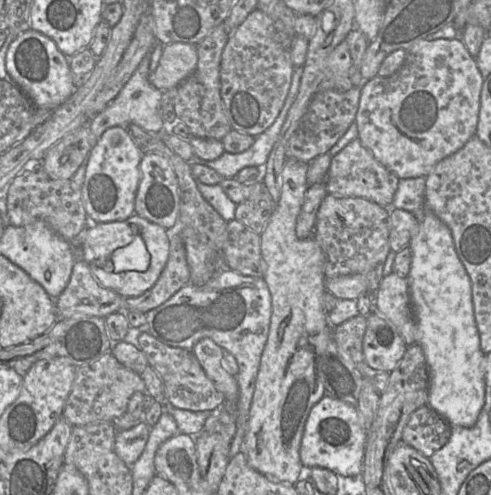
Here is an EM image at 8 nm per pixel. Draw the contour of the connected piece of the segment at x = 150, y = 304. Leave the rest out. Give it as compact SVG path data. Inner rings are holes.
M179 224L167 231L170 250L167 263L155 284L142 295L125 298L125 310L147 313L173 296L190 283L190 271L183 241L179 236Z

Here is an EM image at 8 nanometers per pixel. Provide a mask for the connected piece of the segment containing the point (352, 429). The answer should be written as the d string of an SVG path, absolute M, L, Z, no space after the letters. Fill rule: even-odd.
M325 395L311 408L306 420L299 451L301 463L303 467L327 468L336 475L345 477L359 475L363 471L366 438L367 431L362 426L362 418L357 407Z

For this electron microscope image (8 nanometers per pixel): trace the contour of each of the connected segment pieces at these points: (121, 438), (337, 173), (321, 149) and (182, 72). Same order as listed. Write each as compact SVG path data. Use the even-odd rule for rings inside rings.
M140 420L132 428L117 431L115 435L115 452L131 467L143 452L149 438L151 427Z
M354 139L331 158L325 187L327 194L338 198L360 197L390 208L398 182L399 179L394 173L381 165L359 139Z
M353 87L346 92L334 89L317 91L288 141L286 159L310 163L316 157L327 154L355 122L360 93L361 87Z
M174 42L166 44L156 70L150 72L149 82L159 90L176 89L197 66L196 44Z

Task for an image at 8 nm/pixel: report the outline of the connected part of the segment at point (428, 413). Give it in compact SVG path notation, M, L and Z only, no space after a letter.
M427 404L410 415L401 443L430 458L448 442L451 429L450 423Z

